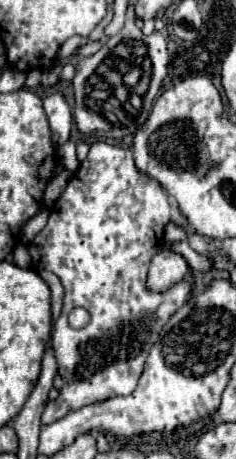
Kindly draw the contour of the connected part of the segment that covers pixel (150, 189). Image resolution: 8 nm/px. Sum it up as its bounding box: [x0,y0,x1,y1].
[29,142,193,424]

